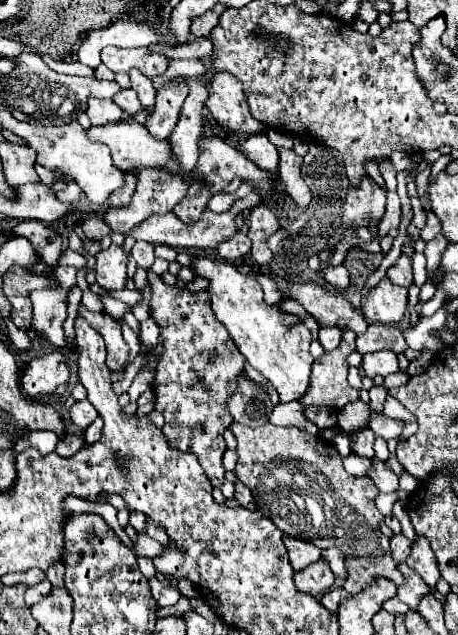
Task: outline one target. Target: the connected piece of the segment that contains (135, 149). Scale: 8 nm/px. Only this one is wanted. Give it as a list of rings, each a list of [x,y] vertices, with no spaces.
[[[133,120],[129,122],[107,122],[105,126],[91,126],[87,130],[89,140],[103,142],[109,146],[113,156],[113,166],[119,170],[131,170],[131,168],[145,168],[145,166],[169,166],[177,170],[175,160],[171,158],[171,148],[167,140],[155,140],[143,124],[137,124]]]

